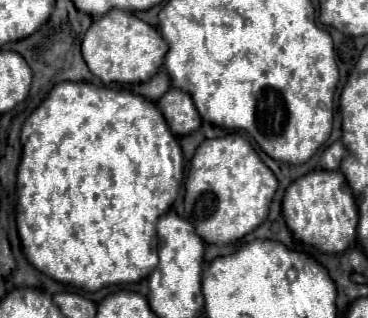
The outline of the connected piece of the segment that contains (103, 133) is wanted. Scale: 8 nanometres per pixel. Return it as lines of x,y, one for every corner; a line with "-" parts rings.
57,83
49,97
27,117
22,130
21,141
23,141
22,157
17,172
17,216
16,224
23,245
23,253
27,257
27,261
39,269
41,273
49,275
51,279
59,281
59,283
67,283
67,285
75,285
81,287
83,291
99,291
101,287
107,285
119,285
119,283
137,283
145,277
149,277
149,273
153,273
153,269
157,269
157,259
153,259
153,241
155,241
155,225
159,221
161,215
165,215
169,211
169,207
173,205
177,193
179,193
179,185
183,181
183,153
181,147
175,139
175,135
169,131
165,117
161,115
161,111
157,109
155,103
147,101
141,95
133,95
133,93
125,93
125,91
115,91
115,89
107,89
107,87
97,87
93,83

